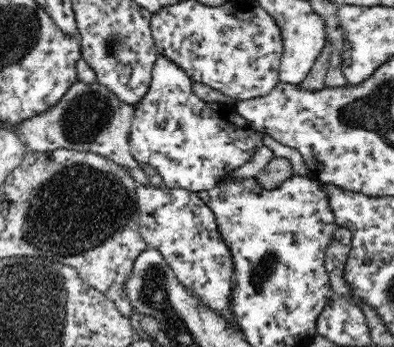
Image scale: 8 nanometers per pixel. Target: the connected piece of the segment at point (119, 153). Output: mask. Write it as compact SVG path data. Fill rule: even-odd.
M77 81L53 108L21 123L21 134L30 151L51 153L65 148L95 152L125 168L142 168L153 187L162 187L162 179L153 167L138 162L129 149L134 106L120 101L106 86Z

